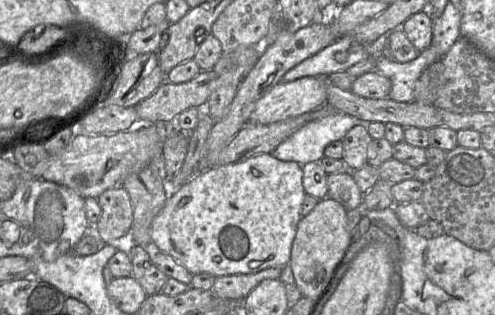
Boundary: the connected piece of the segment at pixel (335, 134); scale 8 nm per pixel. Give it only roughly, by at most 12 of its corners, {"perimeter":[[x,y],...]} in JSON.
{"perimeter":[[336,111],[308,122],[271,154],[300,165],[318,162],[327,145],[359,123]]}

